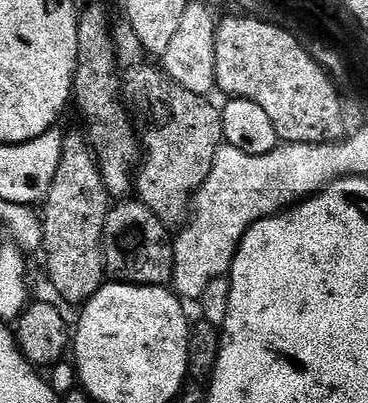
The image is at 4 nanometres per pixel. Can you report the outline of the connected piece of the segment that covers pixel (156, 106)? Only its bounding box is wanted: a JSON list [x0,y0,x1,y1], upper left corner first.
[112,21,224,229]

